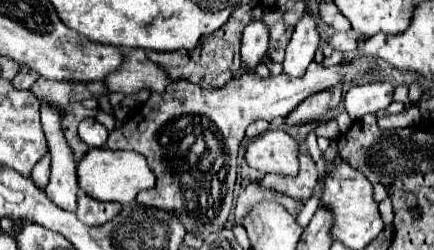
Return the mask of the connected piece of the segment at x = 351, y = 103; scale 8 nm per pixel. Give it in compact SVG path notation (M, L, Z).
M371 81L351 87L343 97L343 109L351 119L361 119L367 113L377 113L393 101L393 85L387 81Z

